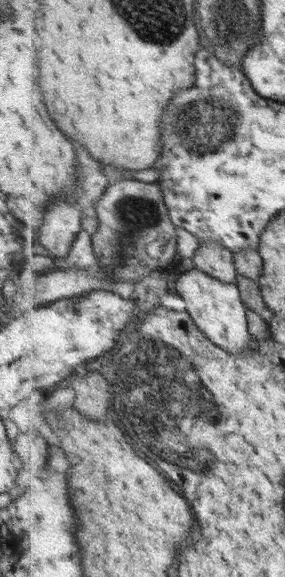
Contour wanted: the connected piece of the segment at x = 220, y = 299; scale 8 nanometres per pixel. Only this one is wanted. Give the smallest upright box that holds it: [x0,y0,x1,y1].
[176,268,253,354]

